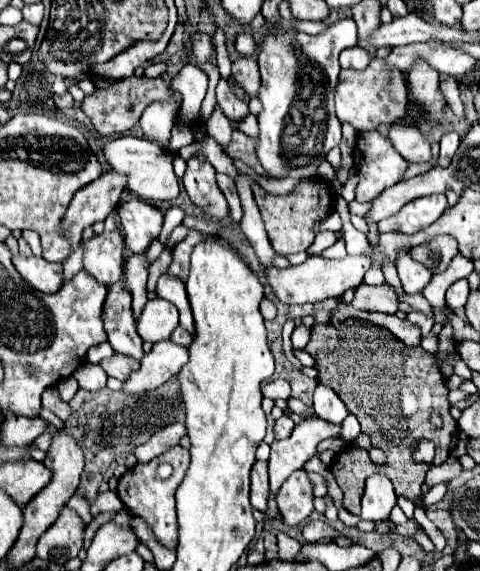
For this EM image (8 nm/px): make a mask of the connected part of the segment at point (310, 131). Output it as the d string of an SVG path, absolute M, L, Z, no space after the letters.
M343 19L331 25L321 35L307 35L301 31L293 31L293 27L281 27L275 33L263 37L259 45L258 67L261 71L261 87L259 101L263 111L259 113L259 137L257 137L257 159L263 165L267 177L283 179L305 179L317 175L317 167L325 159L325 155L341 143L341 123L337 121L333 109L333 91L339 77L339 53L347 47L358 44L357 25L353 19Z

